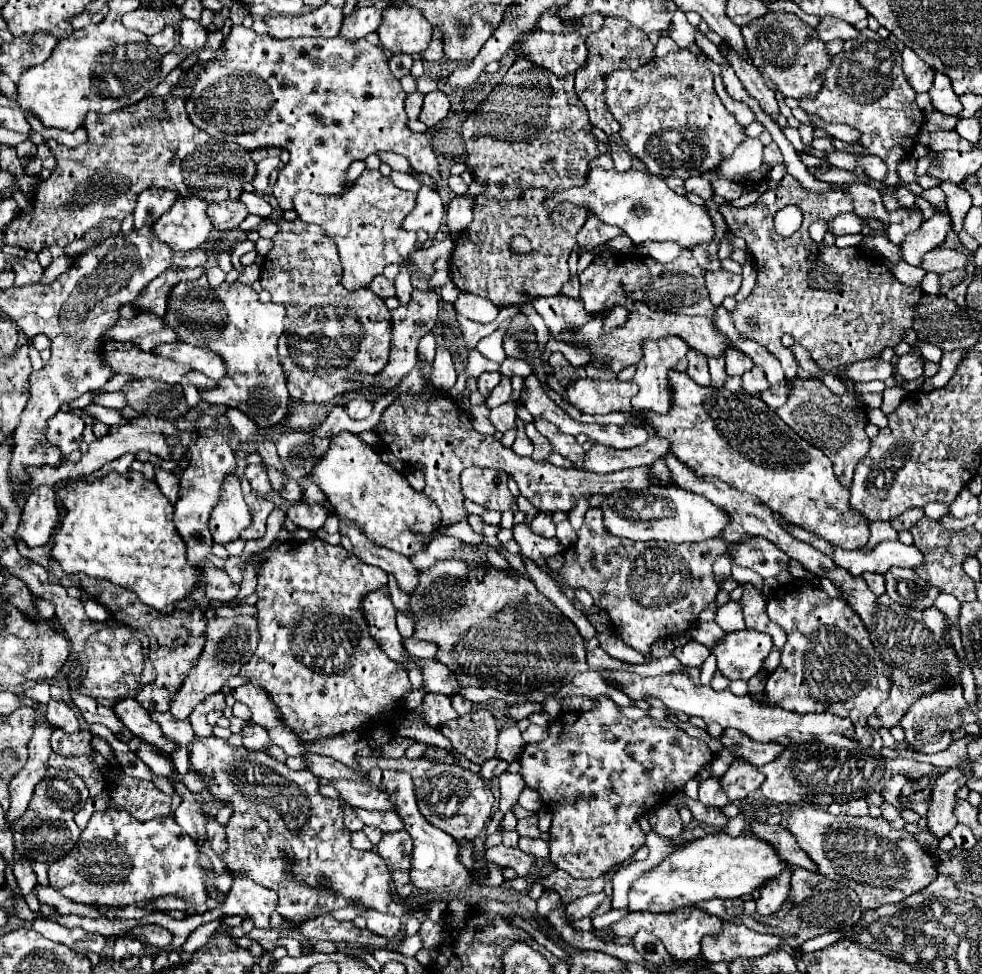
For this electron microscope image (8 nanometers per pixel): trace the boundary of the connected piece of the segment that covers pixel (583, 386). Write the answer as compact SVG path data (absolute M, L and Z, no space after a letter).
M579 379L577 383L569 385L567 399L573 407L583 413L611 413L611 411L631 411L631 397L637 395L635 381L603 381L603 379Z

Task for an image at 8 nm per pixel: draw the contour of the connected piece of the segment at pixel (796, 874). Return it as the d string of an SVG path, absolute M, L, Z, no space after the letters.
M793 869L791 893L785 899L785 905L781 905L781 909L777 909L777 913L773 913L773 917L765 917L759 913L747 915L745 911L741 911L737 915L737 919L753 931L777 935L789 947L799 947L803 941L813 939L817 935L837 931L847 925L855 925L861 919L861 915L863 915L861 903L859 903L857 893L853 893L853 889L849 889L847 885L841 885L837 881L831 881L827 877L821 877L817 873L811 873L805 869Z

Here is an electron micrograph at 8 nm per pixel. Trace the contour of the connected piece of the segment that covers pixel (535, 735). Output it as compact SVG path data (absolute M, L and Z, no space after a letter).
M537 725L529 727L529 729L522 733L522 737L526 743L538 742L539 738L545 739L547 735L547 728Z

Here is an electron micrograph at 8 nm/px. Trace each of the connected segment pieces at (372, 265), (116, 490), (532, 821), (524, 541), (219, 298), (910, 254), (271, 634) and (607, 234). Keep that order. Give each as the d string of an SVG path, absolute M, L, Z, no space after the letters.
M365 169L361 177L353 183L349 191L337 197L321 197L315 193L297 193L293 199L299 219L305 223L315 223L333 237L339 259L343 265L343 287L349 291L367 287L369 281L383 273L383 267L389 263L407 265L411 275L411 284L415 289L430 290L444 286L452 281L449 269L437 270L430 281L416 275L411 256L415 251L416 233L409 233L401 227L403 219L415 207L415 193L397 189L389 177L383 177L379 171Z
M111 471L93 483L71 481L59 491L59 497L69 513L63 525L53 533L55 547L51 557L57 559L67 573L85 573L89 577L109 579L119 587L135 591L145 605L161 613L173 611L175 601L191 595L193 587L201 579L201 569L187 561L185 543L173 525L173 505L159 491L155 481L145 479L139 471L127 471L125 475Z
M535 813L529 815L529 817L523 817L523 819L517 821L515 831L517 831L519 835L525 835L525 837L539 837L541 831L539 831L539 827L537 827L537 821L539 821L539 817L537 817Z
M517 525L513 531L513 539L521 545L521 553L535 561L535 565L545 571L547 569L547 559L551 555L557 555L563 551L563 545L559 543L557 537L545 539L541 535L535 535L527 525Z
M207 277L201 281L179 283L169 295L169 311L163 317L181 341L197 347L217 351L227 367L227 377L219 379L219 385L203 393L203 401L209 405L221 405L227 409L239 409L249 419L259 423L259 429L271 429L279 425L287 415L287 379L277 355L277 341L283 333L285 307L273 303L261 303L253 287L223 283L219 289L211 289Z
M935 213L931 219L923 221L923 225L905 237L899 245L899 257L913 267L919 267L923 255L941 245L947 231L951 227L951 217L945 213Z
M311 537L309 541L305 543L299 543L299 541L289 541L289 543L281 543L281 545L273 545L265 551L259 553L261 557L261 565L259 565L259 585L257 585L257 595L259 595L259 601L257 601L257 613L259 613L259 633L261 633L261 641L259 641L259 647L257 651L253 653L253 657L241 667L241 675L265 689L269 693L269 697L273 699L273 703L277 705L277 709L281 711L281 717L283 717L283 723L295 733L299 735L301 739L323 739L323 737L335 737L339 733L345 733L345 731L357 731L357 729L373 729L377 725L383 725L387 723L387 715L397 707L399 701L403 701L403 695L409 693L409 679L405 677L407 669L397 665L395 661L391 661L383 649L377 645L377 641L369 635L369 627L367 627L367 621L361 613L361 601L377 591L379 587L383 587L387 583L387 573L379 567L373 567L373 565L367 565L363 561L359 561L355 555L351 555L347 549L343 549L341 545L329 545L317 537Z
M589 215L583 229L579 229L579 233L577 233L577 245L585 247L585 249L595 249L617 235L623 235L621 229L617 229L613 225L605 225L603 221L597 221L597 217Z

